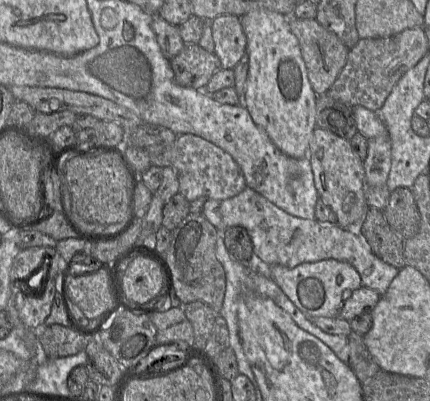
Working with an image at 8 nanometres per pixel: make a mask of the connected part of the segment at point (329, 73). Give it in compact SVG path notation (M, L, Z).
M289 17L291 32L298 39L301 55L307 68L309 82L316 95L325 94L345 66L349 49L336 34L326 30L315 19L300 20Z

